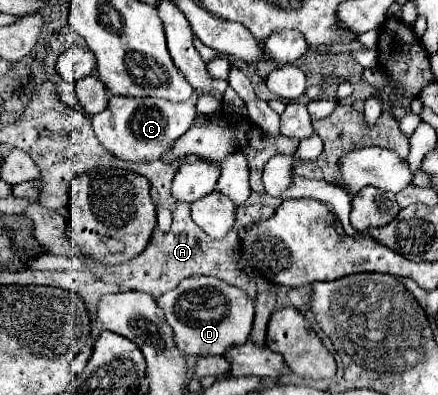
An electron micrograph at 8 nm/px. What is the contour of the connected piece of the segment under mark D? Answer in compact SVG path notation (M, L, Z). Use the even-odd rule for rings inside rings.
M193 275L155 299L173 329L175 347L185 355L223 355L231 345L247 341L253 325L253 299L217 277Z

